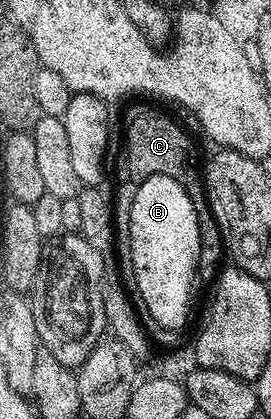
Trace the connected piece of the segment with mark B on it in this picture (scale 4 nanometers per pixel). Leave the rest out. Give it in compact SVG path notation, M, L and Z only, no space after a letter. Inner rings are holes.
M155 175L141 181L134 188L132 212L129 213L129 237L132 239L134 290L139 290L143 311L151 315L156 325L178 333L191 315L191 286L197 283L196 267L199 259L199 222L189 193L168 175Z

